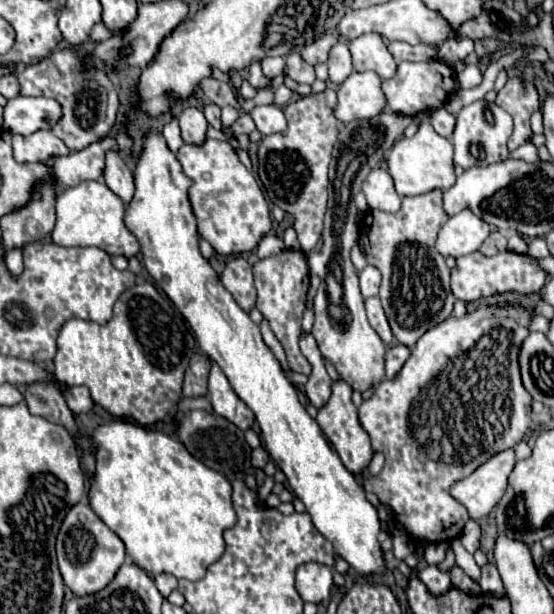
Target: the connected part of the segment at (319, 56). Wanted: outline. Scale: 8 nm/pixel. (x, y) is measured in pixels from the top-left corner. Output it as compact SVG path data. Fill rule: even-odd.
M322 35L322 37L318 37L312 45L306 45L306 47L300 51L300 55L302 55L302 59L304 59L306 63L310 63L310 65L320 65L320 63L326 63L326 61L328 61L328 53L330 53L330 49L332 49L336 43L338 43L338 39L336 39L334 35Z

